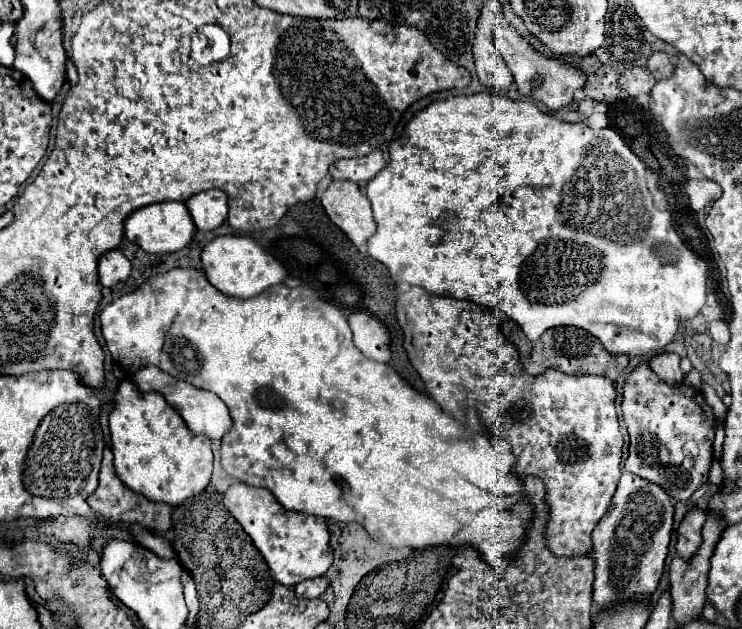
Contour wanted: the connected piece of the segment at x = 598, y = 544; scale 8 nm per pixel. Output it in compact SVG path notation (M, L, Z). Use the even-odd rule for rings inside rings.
M624 472L608 512L592 532L594 542L594 602L598 608L616 604L624 598L648 598L658 586L668 556L674 522L674 502L656 484Z

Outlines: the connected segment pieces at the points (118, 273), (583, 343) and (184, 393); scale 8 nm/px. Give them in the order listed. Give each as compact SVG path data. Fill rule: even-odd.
M110 250L100 256L98 260L98 280L102 286L114 286L118 282L128 280L130 276L130 262L120 250Z
M506 320L502 322L502 332L518 348L522 366L528 374L542 374L546 368L556 368L566 374L600 374L600 376L608 376L610 380L616 380L628 364L628 356L610 354L596 336L580 328L572 328L572 326L550 328L542 334L540 340L530 342L512 320Z
M144 366L142 370L138 370L134 376L132 376L132 382L134 386L140 390L140 392L160 392L164 396L164 400L180 412L180 416L184 418L184 422L188 424L188 428L194 432L194 434L204 434L208 436L210 440L214 442L220 442L220 438L228 432L230 428L230 414L228 414L228 408L226 404L214 396L212 392L208 390L200 390L200 388L194 388L192 384L188 382L180 382L172 376L168 376L166 372L160 372L158 366Z

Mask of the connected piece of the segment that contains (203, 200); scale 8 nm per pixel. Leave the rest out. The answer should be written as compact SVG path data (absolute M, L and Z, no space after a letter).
M222 190L198 192L184 204L188 206L188 214L198 230L214 230L228 216L228 198Z

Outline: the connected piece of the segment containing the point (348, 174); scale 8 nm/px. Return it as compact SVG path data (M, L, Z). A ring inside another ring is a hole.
M376 150L362 158L350 158L350 160L338 160L330 166L334 180L352 180L356 184L366 184L372 180L382 168L386 166L382 150Z

